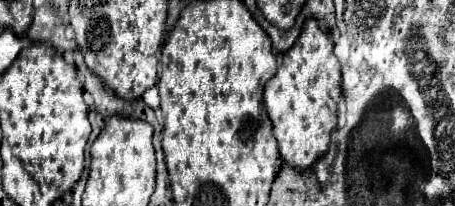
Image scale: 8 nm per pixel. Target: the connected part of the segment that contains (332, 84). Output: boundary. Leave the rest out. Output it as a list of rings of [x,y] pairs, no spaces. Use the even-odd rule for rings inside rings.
[[[314,17],[304,21],[302,33],[284,53],[276,75],[266,83],[264,105],[274,125],[274,137],[280,147],[280,157],[296,167],[308,169],[320,159],[330,143],[330,133],[336,127],[336,107],[342,91],[340,63],[334,55],[334,43],[326,31],[320,29]]]

